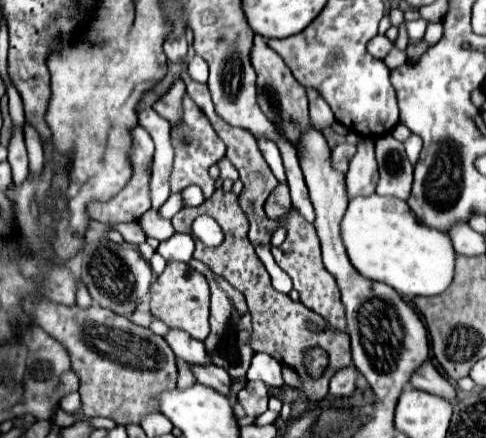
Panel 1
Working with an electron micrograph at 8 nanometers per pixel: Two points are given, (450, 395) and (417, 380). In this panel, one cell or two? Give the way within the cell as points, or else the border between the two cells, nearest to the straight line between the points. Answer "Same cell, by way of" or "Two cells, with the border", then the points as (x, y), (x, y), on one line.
Same cell, by way of (434, 385)

